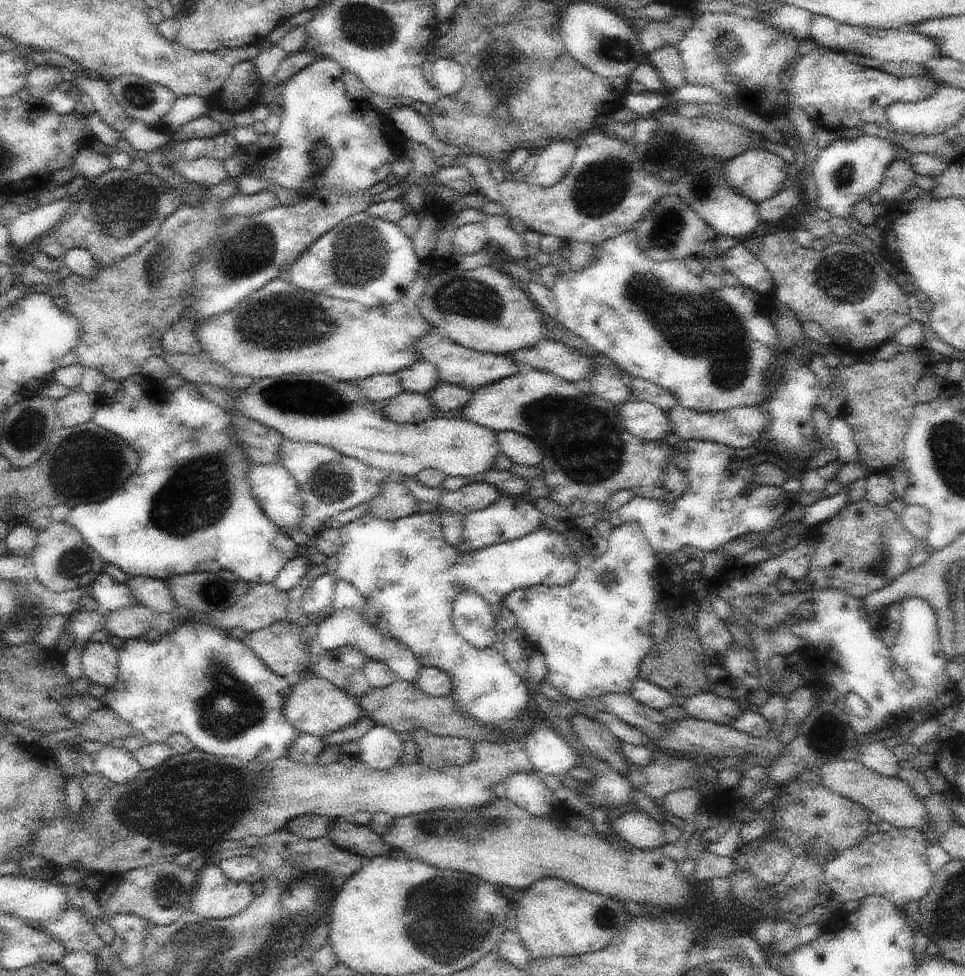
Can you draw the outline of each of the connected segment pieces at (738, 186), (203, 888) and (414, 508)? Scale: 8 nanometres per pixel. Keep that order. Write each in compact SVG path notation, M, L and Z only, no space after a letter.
M759 147L749 148L722 167L726 182L757 205L784 188L788 172L789 164L784 159Z
M210 860L200 872L198 872L198 881L196 891L194 892L190 907L196 914L207 919L227 919L245 911L254 900L252 885L245 882L236 882L230 880L221 869L219 862Z
M400 473L388 474L382 492L368 502L374 516L393 521L420 512L420 501L406 488L404 479Z

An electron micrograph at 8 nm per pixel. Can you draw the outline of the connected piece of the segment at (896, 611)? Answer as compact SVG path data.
M891 604L868 616L873 633L889 647L895 643L899 635L903 611L904 605Z

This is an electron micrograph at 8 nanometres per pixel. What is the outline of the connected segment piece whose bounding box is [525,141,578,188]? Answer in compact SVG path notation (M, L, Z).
M570 141L550 143L539 154L534 170L525 179L544 188L558 184L571 169L577 150L577 145Z

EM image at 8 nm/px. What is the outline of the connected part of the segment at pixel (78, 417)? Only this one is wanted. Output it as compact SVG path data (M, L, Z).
M80 389L71 390L57 402L57 413L62 426L75 427L92 420L99 407L100 395L88 394Z

